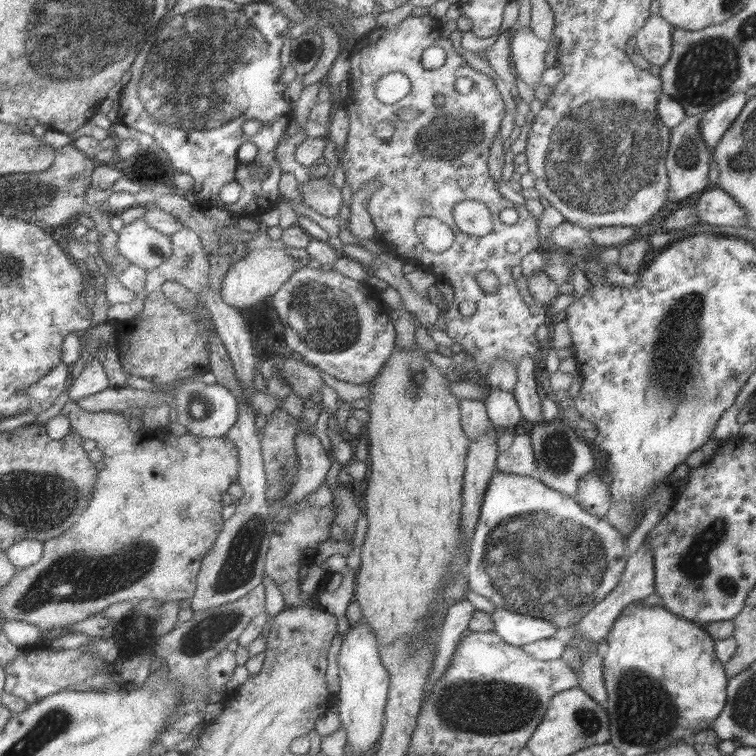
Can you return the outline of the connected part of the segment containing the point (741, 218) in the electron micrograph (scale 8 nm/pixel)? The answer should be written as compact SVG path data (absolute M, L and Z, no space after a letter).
M715 187L700 193L694 206L701 222L711 226L747 226L747 214L727 192Z

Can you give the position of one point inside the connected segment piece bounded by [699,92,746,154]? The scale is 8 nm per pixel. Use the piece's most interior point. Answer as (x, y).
(712, 124)

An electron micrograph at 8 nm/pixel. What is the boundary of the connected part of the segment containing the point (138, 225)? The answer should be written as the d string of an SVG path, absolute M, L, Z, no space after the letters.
M144 217L121 227L118 247L133 264L147 270L161 266L175 250L172 236L149 226Z

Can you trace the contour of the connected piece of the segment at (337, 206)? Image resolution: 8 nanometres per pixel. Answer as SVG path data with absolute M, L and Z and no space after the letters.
M311 174L311 180L307 184L300 184L303 193L303 202L316 212L326 217L338 218L343 208L343 194L341 188L329 182L327 178L315 177Z

